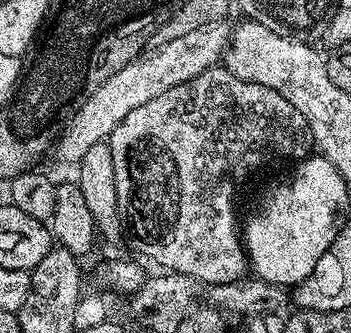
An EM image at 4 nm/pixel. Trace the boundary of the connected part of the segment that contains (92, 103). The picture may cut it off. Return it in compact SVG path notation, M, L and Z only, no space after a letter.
M220 23L209 27L197 27L197 31L189 31L189 35L181 35L181 39L173 39L169 43L158 46L146 55L140 55L121 67L97 91L89 95L86 103L63 126L63 134L59 136L53 153L56 153L65 164L78 166L79 160L98 141L107 141L111 133L133 111L133 107L141 107L141 103L149 103L149 99L157 99L157 95L165 95L169 87L177 87L189 79L204 73L206 69L218 66L229 44L229 29Z

